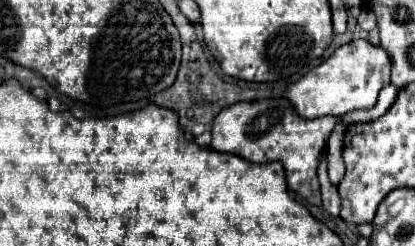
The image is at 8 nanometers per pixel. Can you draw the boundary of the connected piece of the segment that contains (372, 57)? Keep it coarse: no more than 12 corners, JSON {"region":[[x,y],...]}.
{"region":[[339,47],[285,97],[305,119],[371,109],[391,57]]}

